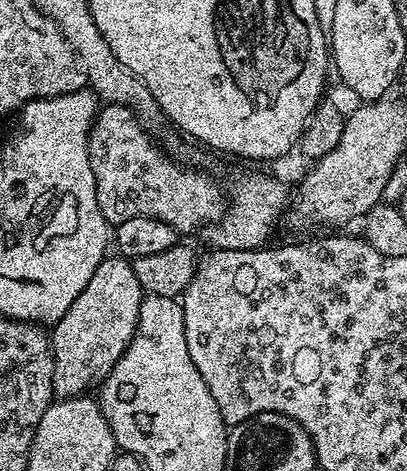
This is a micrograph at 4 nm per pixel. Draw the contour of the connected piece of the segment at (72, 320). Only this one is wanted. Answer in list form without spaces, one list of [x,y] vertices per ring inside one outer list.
[[[118,254],[106,256],[70,309],[53,325],[50,334],[55,362],[52,391],[57,399],[83,395],[103,383],[132,341],[143,297],[131,261]]]

